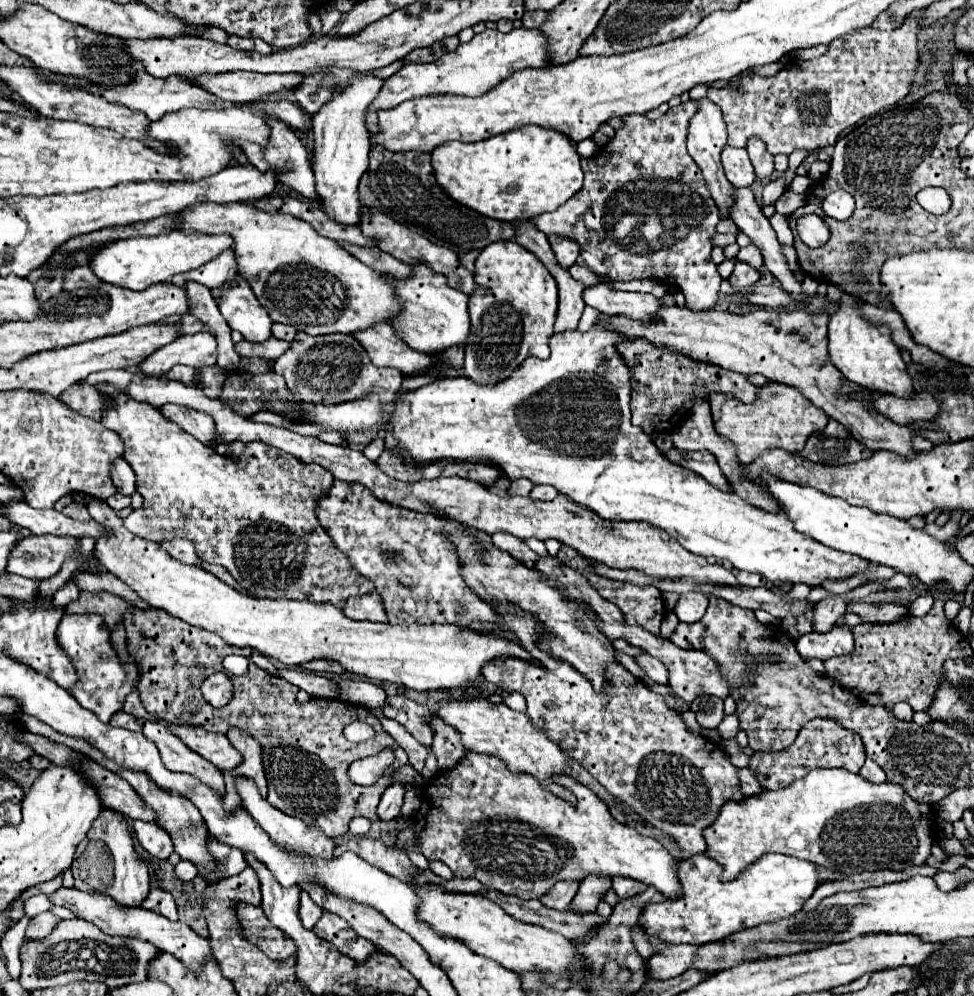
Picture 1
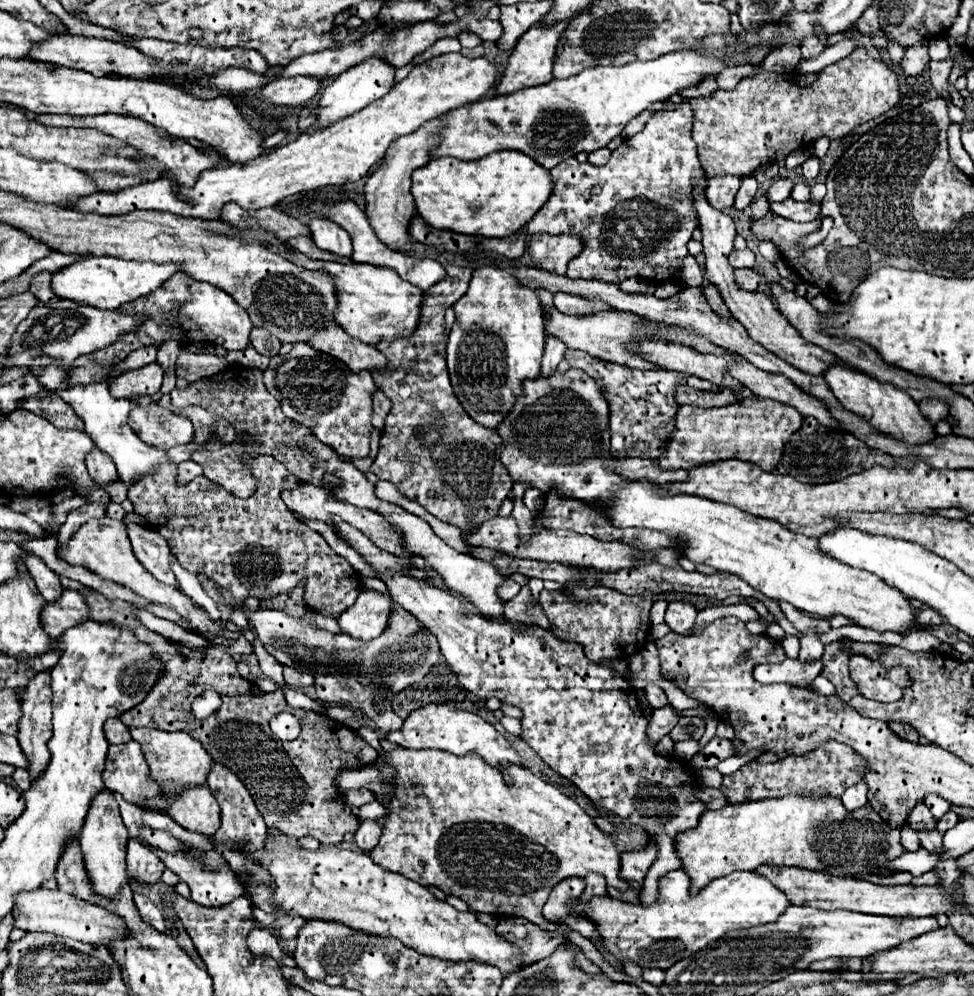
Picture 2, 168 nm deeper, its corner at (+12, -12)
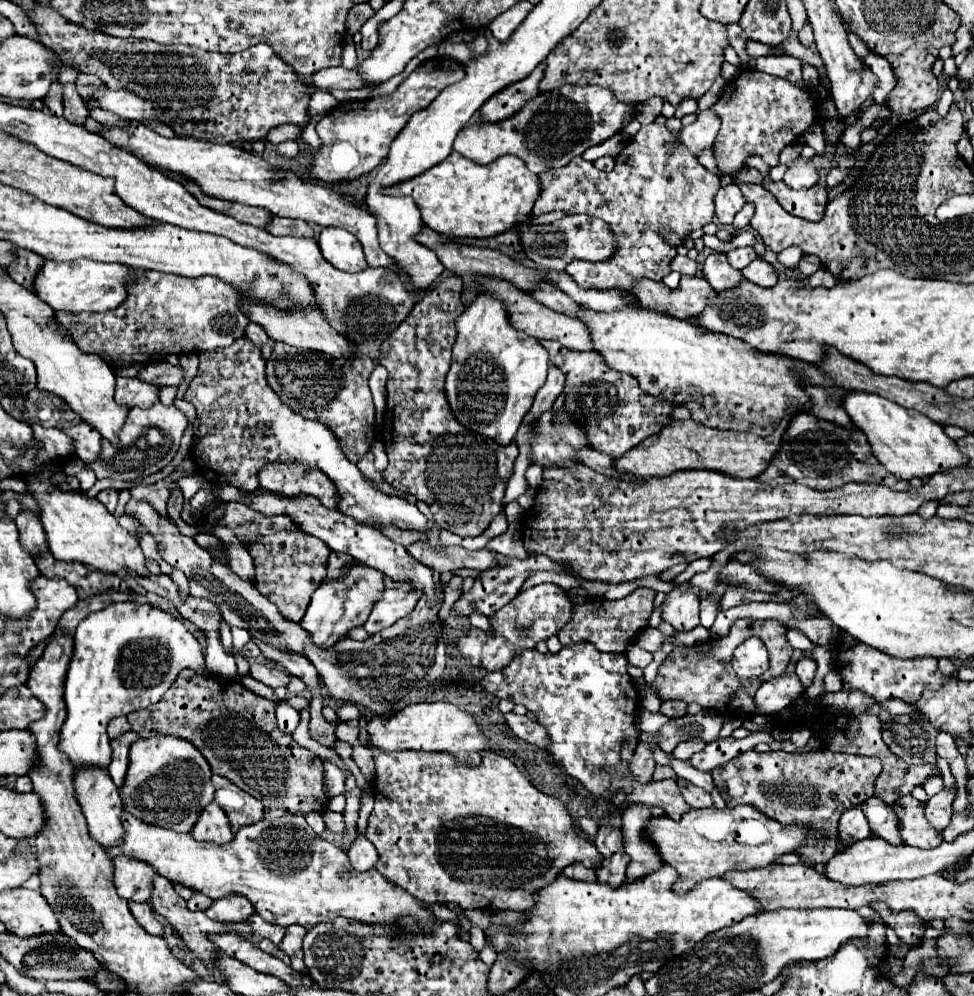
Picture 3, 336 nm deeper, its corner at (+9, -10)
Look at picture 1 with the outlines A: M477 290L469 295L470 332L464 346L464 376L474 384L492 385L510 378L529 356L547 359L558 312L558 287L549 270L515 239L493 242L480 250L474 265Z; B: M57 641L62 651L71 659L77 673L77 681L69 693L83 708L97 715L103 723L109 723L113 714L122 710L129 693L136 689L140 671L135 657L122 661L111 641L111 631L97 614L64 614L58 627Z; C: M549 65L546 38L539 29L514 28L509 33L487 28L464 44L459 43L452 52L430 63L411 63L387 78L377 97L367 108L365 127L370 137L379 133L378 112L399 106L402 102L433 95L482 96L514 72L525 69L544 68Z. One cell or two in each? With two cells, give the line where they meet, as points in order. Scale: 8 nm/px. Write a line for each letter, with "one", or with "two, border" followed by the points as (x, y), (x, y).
A: one
B: one
C: one

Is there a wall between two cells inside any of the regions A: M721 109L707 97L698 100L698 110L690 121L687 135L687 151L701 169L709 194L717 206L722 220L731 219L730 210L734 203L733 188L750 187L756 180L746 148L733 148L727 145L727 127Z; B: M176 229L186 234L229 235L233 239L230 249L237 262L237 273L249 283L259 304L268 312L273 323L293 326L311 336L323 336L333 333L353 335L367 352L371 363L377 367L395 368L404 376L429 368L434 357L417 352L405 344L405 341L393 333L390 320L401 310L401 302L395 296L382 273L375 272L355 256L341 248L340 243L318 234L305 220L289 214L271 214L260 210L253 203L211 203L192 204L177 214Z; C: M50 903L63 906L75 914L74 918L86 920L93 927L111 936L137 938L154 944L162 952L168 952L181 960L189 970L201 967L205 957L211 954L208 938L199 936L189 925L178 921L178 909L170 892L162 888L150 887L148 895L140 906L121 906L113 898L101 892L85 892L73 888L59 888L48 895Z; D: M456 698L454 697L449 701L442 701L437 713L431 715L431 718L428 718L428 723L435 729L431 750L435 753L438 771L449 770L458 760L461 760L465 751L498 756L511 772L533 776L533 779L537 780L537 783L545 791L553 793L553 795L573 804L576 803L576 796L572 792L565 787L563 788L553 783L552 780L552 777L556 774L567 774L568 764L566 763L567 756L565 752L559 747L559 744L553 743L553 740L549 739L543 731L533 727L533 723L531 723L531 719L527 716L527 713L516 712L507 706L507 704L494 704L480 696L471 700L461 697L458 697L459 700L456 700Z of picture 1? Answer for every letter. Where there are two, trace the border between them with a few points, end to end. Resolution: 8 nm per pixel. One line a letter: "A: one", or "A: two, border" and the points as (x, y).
A: two, border (726, 144), (721, 151), (720, 162), (724, 175), (734, 186)
B: two, border (389, 323), (387, 321), (378, 321), (351, 334)
C: two, border (140, 905), (160, 913), (173, 921), (177, 921)
D: two, border (435, 713), (460, 736), (460, 743), (467, 750)

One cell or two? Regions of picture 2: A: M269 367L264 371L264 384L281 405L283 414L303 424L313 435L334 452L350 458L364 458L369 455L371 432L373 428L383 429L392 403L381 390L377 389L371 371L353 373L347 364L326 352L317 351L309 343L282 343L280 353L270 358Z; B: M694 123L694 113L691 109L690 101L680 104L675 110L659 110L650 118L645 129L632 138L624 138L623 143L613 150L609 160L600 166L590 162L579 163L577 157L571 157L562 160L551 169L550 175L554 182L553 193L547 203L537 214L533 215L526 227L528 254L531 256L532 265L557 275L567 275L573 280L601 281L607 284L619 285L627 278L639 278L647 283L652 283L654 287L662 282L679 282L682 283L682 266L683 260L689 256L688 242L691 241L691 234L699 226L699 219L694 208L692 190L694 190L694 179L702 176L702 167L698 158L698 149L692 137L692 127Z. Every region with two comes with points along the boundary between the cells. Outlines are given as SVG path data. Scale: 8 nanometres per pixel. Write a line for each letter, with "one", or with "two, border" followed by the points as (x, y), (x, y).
A: two, border (378, 389), (372, 395), (371, 400), (371, 422), (374, 427)
B: two, border (527, 238), (535, 233), (575, 235), (581, 242), (581, 249), (566, 265), (566, 274)

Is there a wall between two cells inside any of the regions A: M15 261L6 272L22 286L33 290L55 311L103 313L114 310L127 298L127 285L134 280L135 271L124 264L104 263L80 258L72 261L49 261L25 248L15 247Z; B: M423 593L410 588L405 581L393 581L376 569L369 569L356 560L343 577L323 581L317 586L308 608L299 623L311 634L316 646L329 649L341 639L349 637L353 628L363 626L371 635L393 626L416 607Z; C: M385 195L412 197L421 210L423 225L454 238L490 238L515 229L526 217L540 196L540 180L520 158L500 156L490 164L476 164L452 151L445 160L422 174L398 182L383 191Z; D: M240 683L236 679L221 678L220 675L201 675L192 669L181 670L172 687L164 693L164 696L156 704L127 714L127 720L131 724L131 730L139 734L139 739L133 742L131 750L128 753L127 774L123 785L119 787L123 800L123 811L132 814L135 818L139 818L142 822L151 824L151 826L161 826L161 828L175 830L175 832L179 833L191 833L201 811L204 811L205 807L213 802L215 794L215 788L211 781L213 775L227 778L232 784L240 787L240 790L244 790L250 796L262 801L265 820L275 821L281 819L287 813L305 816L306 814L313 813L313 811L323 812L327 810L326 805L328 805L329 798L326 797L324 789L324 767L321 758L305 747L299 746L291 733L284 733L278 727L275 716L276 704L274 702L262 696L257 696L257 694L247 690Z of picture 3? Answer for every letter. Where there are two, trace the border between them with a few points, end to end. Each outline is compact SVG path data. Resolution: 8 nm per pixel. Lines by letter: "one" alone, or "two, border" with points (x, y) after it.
A: two, border (45, 260), (33, 277), (33, 289)
B: two, border (385, 577), (382, 597), (371, 608), (363, 625)
C: one
D: two, border (139, 738), (166, 734), (186, 739), (205, 759), (213, 774)

